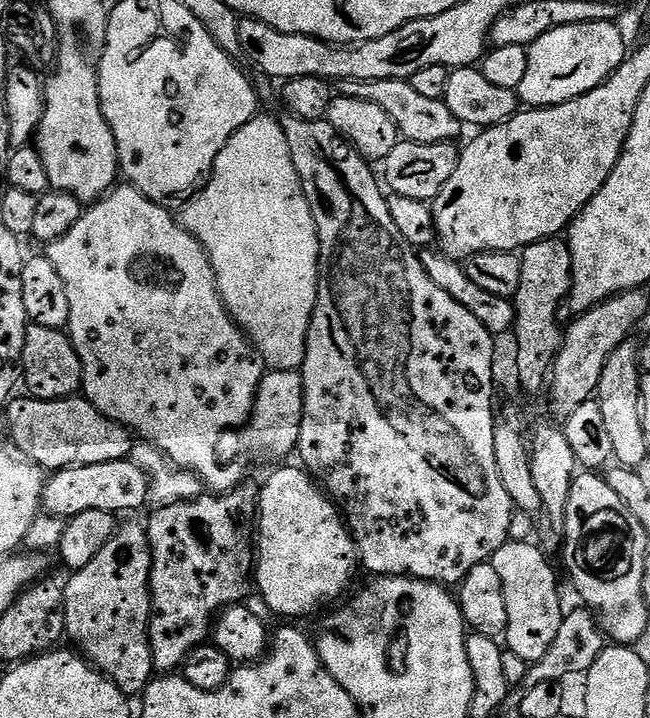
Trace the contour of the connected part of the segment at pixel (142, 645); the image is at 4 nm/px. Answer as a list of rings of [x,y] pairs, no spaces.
[[[124,524],[117,527],[115,534],[90,558],[84,568],[75,569],[64,584],[64,613],[66,614],[66,636],[73,640],[79,652],[92,667],[109,676],[120,687],[125,696],[139,697],[154,679],[152,651],[148,641],[148,624],[152,621],[152,591],[148,589],[148,572],[152,569],[152,551],[148,545],[145,525]]]

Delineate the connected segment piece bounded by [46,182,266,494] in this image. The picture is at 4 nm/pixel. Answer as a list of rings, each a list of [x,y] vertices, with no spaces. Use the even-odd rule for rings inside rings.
[[[121,183],[91,206],[85,207],[82,218],[78,218],[78,222],[74,222],[74,226],[70,226],[70,230],[66,230],[66,234],[62,234],[62,238],[47,245],[46,255],[54,266],[54,270],[58,270],[58,278],[62,278],[62,286],[66,286],[66,299],[70,302],[70,318],[66,331],[72,340],[78,358],[82,362],[83,395],[103,416],[118,422],[123,428],[127,428],[143,443],[153,444],[177,468],[194,473],[203,480],[205,489],[219,494],[229,492],[245,479],[244,472],[238,465],[224,465],[216,461],[216,447],[220,444],[220,435],[223,432],[228,432],[231,428],[233,430],[243,428],[248,423],[248,419],[252,417],[256,391],[264,377],[266,365],[264,357],[257,352],[255,344],[245,336],[236,319],[228,313],[228,307],[222,302],[222,294],[218,290],[216,275],[210,266],[210,258],[206,254],[206,250],[186,231],[173,213],[171,216],[167,212],[168,210],[165,205],[156,204],[150,198],[143,196],[131,184]],[[148,259],[165,260],[176,281],[173,284],[155,284],[152,280],[143,280],[136,273],[136,263],[139,260]]]

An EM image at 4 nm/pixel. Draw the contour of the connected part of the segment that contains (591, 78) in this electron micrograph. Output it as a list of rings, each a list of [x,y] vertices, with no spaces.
[[[611,20],[586,22],[578,26],[558,26],[558,30],[550,30],[542,34],[542,38],[529,44],[527,49],[526,78],[522,78],[522,86],[518,89],[518,95],[521,105],[528,108],[558,106],[594,90],[601,82],[609,80],[626,58],[626,45],[622,34],[619,33],[619,26]]]

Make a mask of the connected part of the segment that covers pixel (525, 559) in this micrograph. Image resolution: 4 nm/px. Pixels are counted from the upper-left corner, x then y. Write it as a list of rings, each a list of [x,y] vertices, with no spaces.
[[[509,542],[503,544],[491,558],[498,578],[504,583],[506,594],[507,651],[513,652],[527,662],[535,662],[550,650],[558,626],[562,626],[566,608],[560,605],[560,588],[556,585],[556,572],[552,564],[535,548],[532,542]]]

